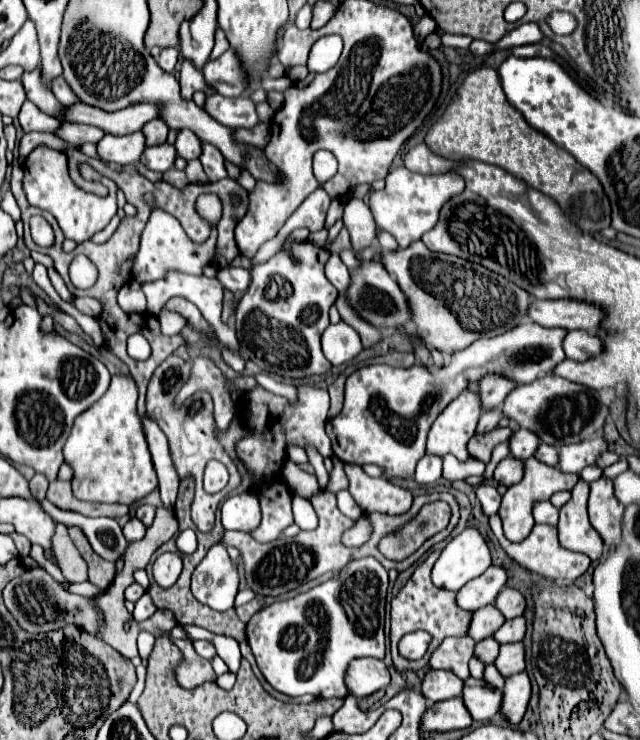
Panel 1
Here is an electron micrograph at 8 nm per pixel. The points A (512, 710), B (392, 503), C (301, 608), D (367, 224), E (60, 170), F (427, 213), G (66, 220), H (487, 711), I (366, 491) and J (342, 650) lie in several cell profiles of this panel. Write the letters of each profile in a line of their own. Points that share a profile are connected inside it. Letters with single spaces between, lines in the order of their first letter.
A
B I
C J
D
E G
F
H

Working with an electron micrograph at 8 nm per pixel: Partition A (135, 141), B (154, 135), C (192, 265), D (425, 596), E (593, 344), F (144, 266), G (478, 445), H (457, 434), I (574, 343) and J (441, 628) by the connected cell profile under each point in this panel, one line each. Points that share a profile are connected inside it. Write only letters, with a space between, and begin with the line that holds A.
A
B
C F
D J
E I
G
H

